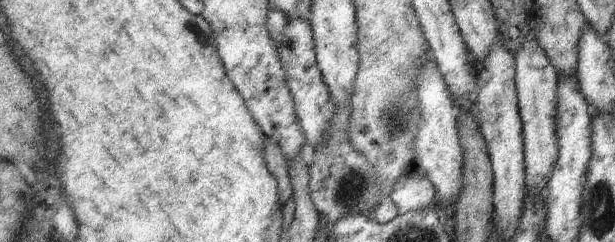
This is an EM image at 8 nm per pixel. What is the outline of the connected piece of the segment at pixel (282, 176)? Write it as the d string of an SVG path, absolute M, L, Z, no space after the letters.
M267 137L266 144L265 159L267 167L271 170L276 182L279 183L281 203L285 206L294 195L291 183L290 166L283 155L281 146L274 139Z

